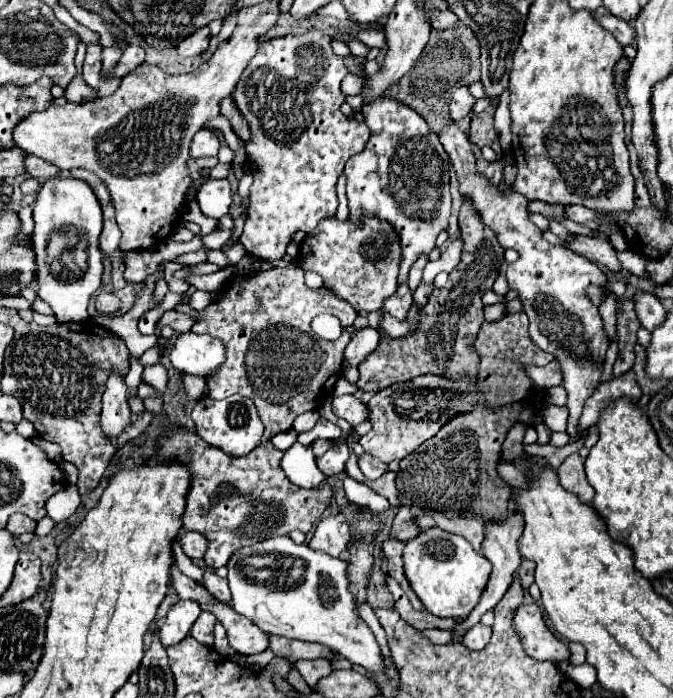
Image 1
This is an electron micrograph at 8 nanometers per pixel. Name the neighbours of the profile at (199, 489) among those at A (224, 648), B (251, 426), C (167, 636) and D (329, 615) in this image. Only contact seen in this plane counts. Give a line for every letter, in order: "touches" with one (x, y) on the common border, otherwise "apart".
A: apart
B: touches (222, 448)
C: apart
D: touches (254, 543)

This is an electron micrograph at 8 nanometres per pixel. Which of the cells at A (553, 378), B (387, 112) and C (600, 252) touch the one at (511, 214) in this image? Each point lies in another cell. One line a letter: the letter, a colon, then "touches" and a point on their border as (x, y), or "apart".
A: touches (559, 371)
B: touches (444, 148)
C: touches (581, 255)

